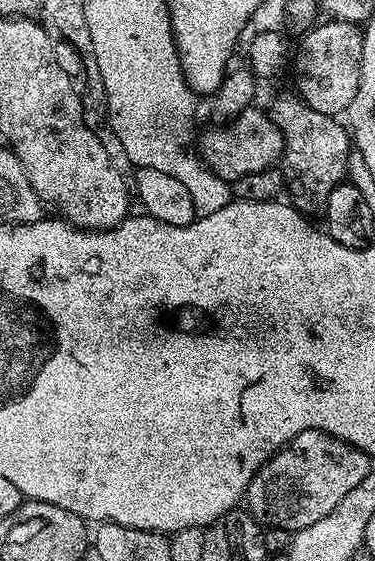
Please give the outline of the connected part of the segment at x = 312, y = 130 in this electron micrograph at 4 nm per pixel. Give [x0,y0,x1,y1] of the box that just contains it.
[268,95,352,213]

